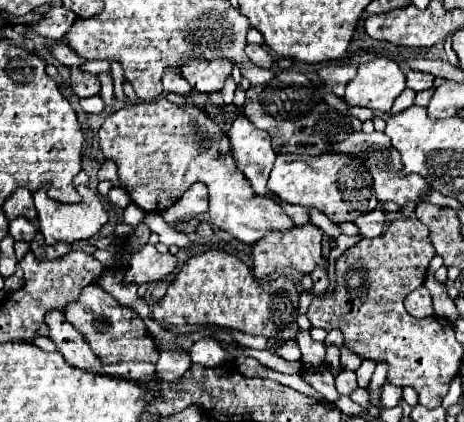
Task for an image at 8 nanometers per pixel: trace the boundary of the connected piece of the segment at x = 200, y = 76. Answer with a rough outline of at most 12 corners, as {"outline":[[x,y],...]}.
{"outline":[[189,59],[181,73],[193,89],[223,89],[229,59]]}

